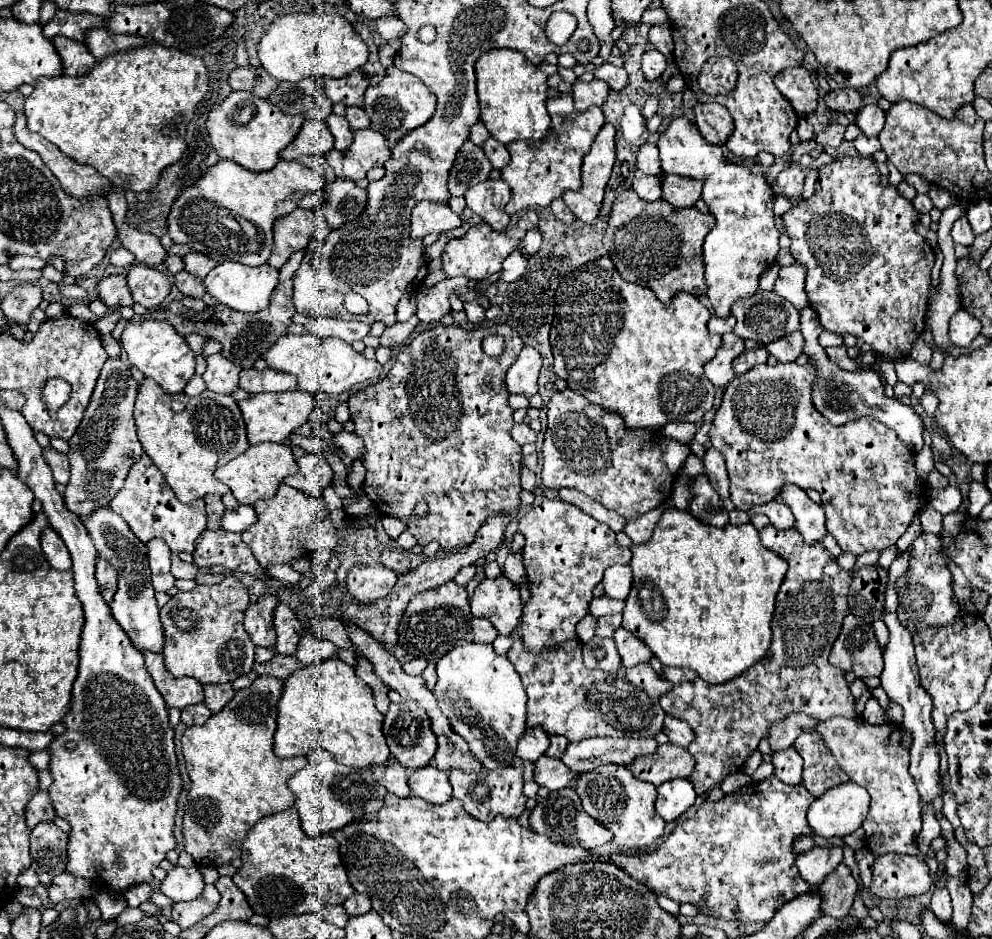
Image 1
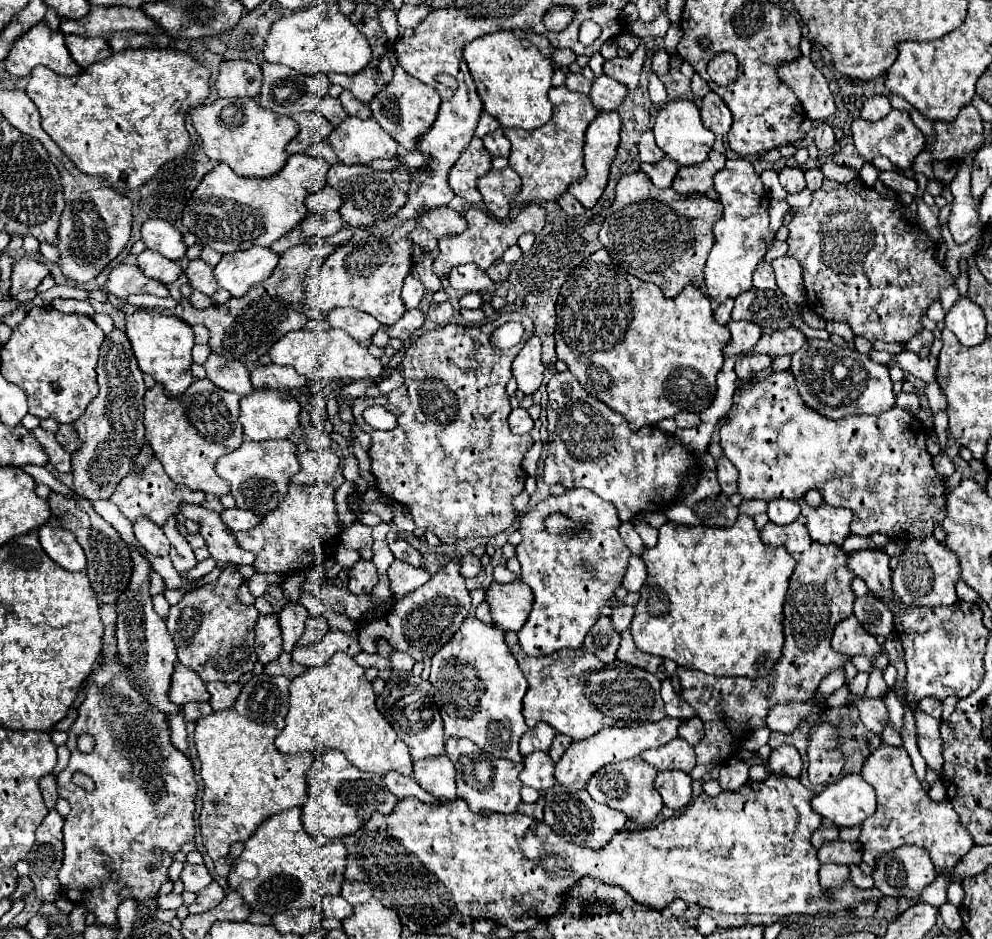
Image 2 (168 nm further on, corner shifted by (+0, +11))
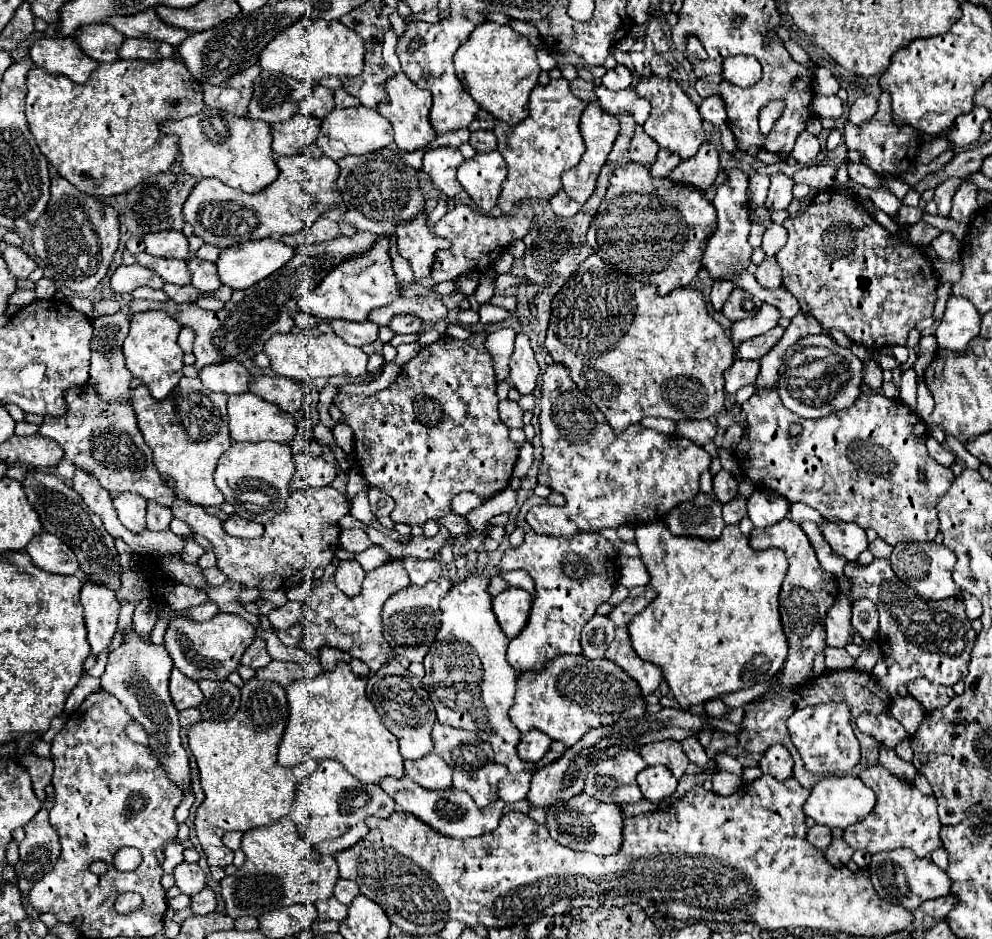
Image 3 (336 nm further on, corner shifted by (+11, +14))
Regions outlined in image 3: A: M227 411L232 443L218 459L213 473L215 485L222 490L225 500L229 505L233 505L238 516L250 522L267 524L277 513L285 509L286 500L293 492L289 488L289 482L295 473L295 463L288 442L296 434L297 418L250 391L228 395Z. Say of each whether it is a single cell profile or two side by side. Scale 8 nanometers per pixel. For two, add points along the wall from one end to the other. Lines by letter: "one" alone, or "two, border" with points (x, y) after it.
A: two, border (232, 441), (272, 440), (287, 443)

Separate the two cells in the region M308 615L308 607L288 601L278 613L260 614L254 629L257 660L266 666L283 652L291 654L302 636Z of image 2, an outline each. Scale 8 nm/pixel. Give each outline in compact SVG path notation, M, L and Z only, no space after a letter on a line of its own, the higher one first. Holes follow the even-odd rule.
M285 601L282 610L277 613L284 652L291 654L295 649L298 638L304 631L308 615L310 615L308 607L304 607L300 602L288 601Z
M277 613L260 614L254 631L257 660L264 666L276 661L284 652Z

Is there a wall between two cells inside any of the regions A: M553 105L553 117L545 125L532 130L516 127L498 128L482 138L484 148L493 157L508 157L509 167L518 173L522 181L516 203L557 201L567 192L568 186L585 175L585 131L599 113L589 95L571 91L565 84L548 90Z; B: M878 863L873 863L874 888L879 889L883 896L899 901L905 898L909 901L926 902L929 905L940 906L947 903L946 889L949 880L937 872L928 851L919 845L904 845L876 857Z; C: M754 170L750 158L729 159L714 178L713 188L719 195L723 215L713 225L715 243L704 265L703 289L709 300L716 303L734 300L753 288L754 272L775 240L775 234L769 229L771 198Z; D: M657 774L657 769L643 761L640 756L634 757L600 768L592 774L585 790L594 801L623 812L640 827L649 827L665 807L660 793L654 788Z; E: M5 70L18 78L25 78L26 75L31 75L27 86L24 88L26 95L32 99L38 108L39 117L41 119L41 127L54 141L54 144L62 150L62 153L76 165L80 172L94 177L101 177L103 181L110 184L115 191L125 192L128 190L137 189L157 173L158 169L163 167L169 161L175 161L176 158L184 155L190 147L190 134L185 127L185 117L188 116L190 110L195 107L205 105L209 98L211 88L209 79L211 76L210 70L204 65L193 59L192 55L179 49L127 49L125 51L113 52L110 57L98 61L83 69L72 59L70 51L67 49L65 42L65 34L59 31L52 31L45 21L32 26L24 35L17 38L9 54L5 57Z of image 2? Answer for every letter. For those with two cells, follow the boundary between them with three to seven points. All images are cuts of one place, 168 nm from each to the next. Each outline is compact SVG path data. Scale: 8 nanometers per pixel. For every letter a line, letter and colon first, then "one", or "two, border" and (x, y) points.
A: two, border (503, 128), (502, 132), (510, 144), (508, 156)
B: two, border (938, 873), (933, 881), (919, 894), (918, 900)
C: one
D: one
E: two, border (83, 69), (78, 74), (63, 75), (48, 66), (38, 65), (30, 72), (31, 74)

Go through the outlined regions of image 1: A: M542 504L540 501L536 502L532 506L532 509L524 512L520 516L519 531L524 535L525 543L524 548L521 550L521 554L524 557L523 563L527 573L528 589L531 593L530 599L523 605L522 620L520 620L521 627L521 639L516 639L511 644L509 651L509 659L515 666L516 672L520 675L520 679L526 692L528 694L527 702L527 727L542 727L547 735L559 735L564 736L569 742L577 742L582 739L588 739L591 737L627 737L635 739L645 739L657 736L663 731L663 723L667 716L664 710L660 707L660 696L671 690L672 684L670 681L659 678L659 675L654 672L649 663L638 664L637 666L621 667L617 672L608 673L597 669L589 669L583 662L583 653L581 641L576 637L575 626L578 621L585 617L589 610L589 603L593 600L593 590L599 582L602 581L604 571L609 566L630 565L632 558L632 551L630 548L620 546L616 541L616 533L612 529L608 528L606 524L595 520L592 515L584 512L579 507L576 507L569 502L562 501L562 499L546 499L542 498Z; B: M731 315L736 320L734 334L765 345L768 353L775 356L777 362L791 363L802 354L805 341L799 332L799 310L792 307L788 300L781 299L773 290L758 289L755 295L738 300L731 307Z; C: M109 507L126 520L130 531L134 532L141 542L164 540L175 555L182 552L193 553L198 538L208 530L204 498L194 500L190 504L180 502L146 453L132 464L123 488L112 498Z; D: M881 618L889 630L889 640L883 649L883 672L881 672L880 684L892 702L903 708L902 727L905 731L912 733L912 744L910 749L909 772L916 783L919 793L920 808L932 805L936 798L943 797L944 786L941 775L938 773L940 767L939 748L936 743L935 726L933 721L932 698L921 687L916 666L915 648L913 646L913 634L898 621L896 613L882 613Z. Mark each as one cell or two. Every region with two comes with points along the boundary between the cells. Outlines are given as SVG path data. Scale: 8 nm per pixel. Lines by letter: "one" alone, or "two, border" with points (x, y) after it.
A: two, border (575, 637), (572, 636), (537, 652), (529, 650), (522, 638)
B: two, border (798, 331), (791, 331), (778, 339), (764, 344)
C: one
D: one

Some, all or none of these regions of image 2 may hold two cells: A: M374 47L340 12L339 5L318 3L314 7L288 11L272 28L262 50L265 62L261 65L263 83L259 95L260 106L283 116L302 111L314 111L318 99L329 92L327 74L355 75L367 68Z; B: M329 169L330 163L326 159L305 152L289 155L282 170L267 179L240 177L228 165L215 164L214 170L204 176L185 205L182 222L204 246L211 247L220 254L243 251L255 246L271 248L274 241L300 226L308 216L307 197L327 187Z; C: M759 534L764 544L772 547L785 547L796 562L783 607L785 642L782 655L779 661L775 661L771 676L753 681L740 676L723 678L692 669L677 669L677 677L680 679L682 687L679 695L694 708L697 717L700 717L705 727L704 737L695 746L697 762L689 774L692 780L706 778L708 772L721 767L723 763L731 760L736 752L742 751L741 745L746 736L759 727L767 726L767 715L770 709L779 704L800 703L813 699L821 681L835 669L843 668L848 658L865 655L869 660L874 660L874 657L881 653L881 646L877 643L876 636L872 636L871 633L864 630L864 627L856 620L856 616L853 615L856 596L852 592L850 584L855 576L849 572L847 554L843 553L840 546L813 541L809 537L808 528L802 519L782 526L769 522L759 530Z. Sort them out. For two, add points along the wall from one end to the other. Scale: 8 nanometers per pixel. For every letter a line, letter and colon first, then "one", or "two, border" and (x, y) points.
A: two, border (265, 62), (285, 64), (303, 74), (326, 74)
B: one
C: two, border (852, 615), (841, 620), (833, 628), (830, 638), (830, 645), (836, 651), (849, 657)

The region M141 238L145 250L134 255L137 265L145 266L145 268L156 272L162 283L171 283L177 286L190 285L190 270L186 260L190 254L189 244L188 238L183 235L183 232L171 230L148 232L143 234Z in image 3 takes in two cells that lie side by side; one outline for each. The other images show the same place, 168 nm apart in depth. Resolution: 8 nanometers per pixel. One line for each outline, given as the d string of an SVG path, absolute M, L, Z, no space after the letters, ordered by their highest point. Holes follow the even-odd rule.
M181 231L148 232L141 238L150 256L186 260L190 254L188 238Z
M147 252L134 255L137 265L153 270L161 278L162 283L171 283L177 286L190 285L190 270L187 260L166 259L150 256Z

